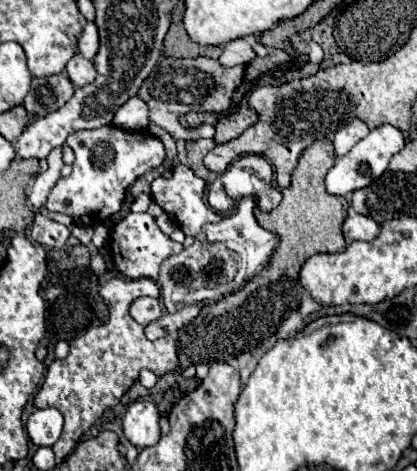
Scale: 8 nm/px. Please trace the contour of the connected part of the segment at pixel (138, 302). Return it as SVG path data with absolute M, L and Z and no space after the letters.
M136 298L130 304L130 316L140 324L146 326L156 320L164 312L164 306L158 298Z

